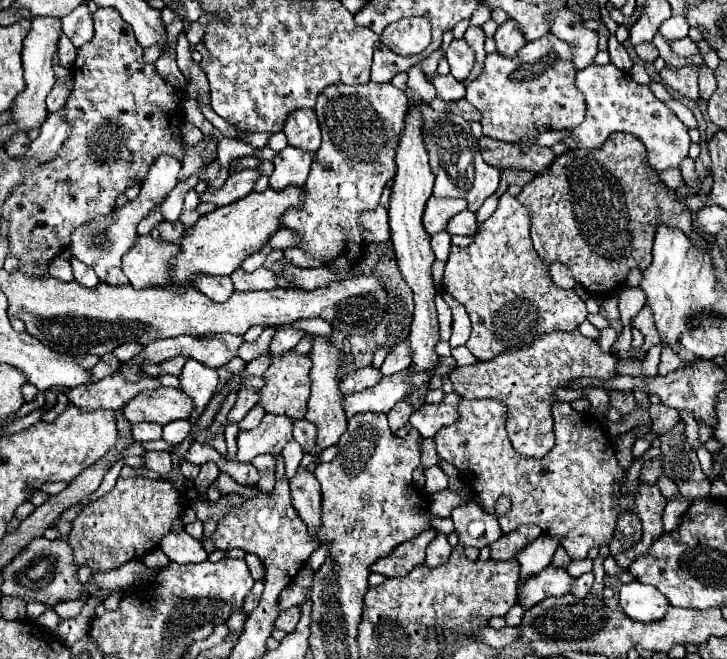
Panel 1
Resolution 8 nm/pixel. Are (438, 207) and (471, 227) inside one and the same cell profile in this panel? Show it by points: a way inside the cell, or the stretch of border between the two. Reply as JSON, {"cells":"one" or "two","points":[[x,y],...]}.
{"cells":"two","points":[[446,230],[447,224],[450,222],[451,218],[454,218],[457,214],[459,214],[459,212],[462,212],[463,210],[469,208]]}

